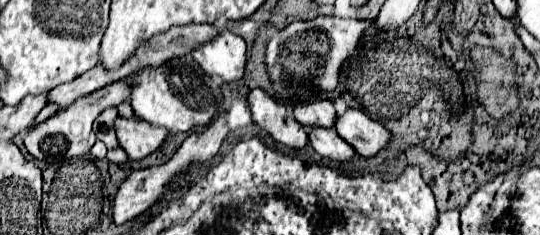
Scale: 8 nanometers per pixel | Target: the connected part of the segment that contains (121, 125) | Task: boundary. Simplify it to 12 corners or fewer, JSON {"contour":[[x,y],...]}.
{"contour":[[117,118],[113,128],[129,160],[149,156],[167,130]]}

